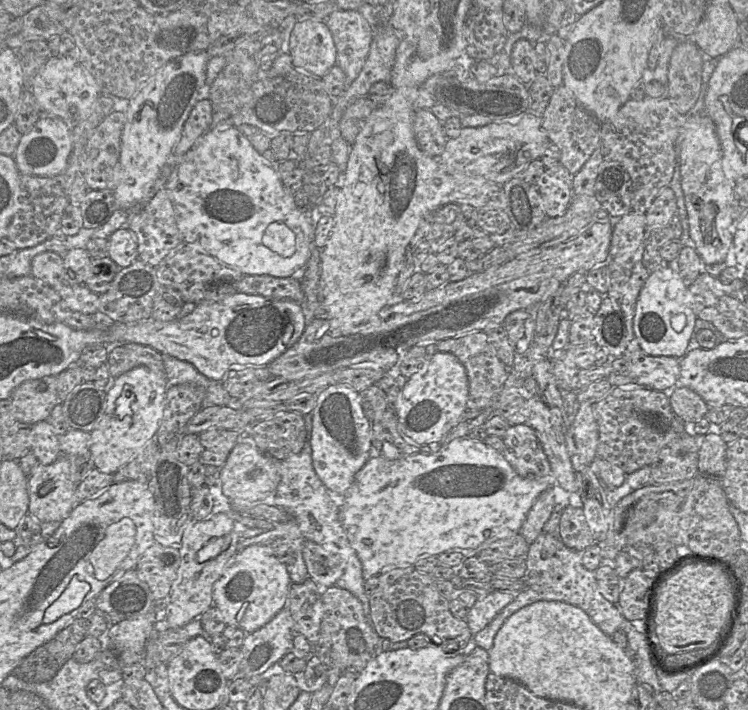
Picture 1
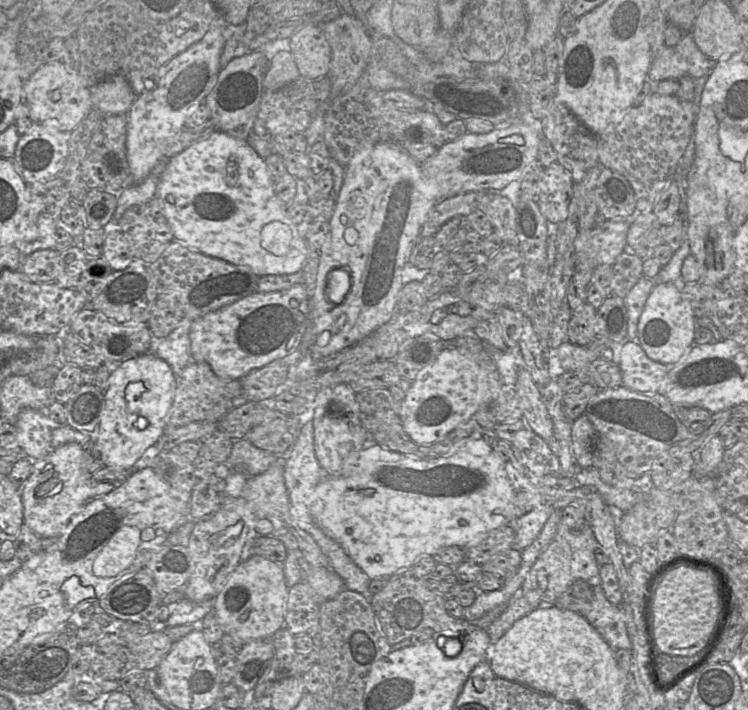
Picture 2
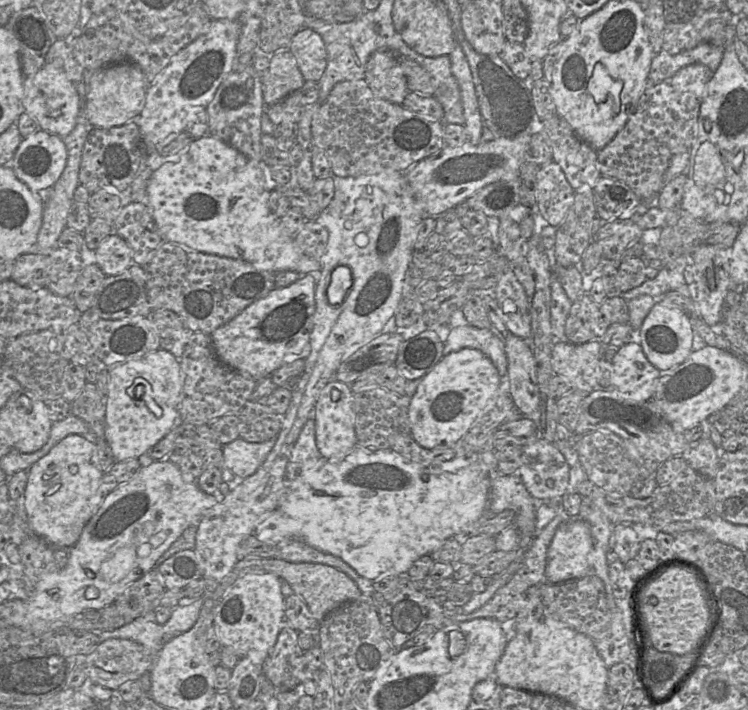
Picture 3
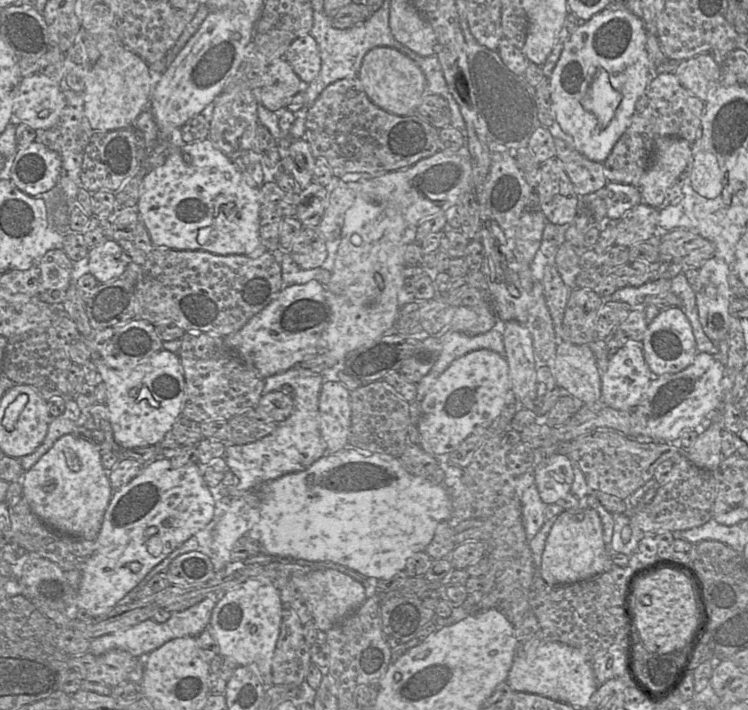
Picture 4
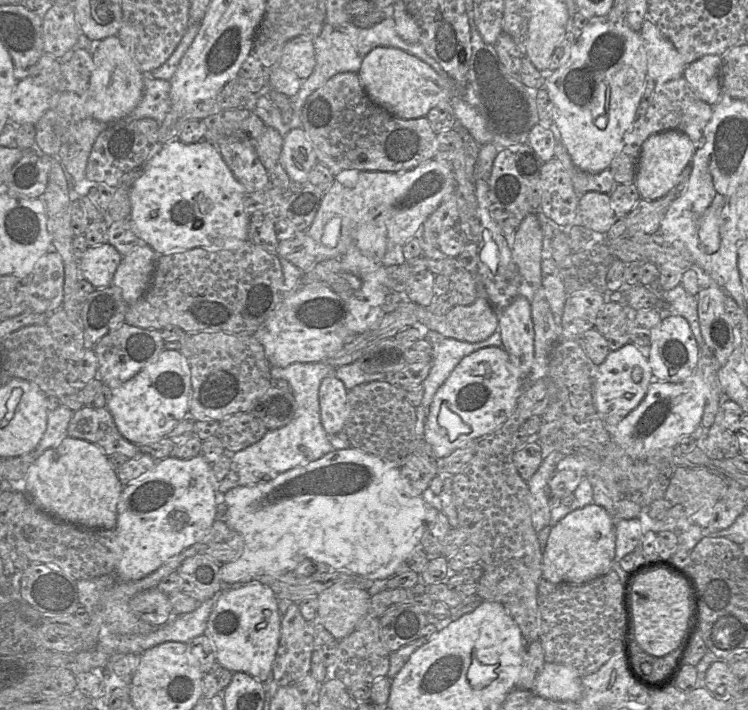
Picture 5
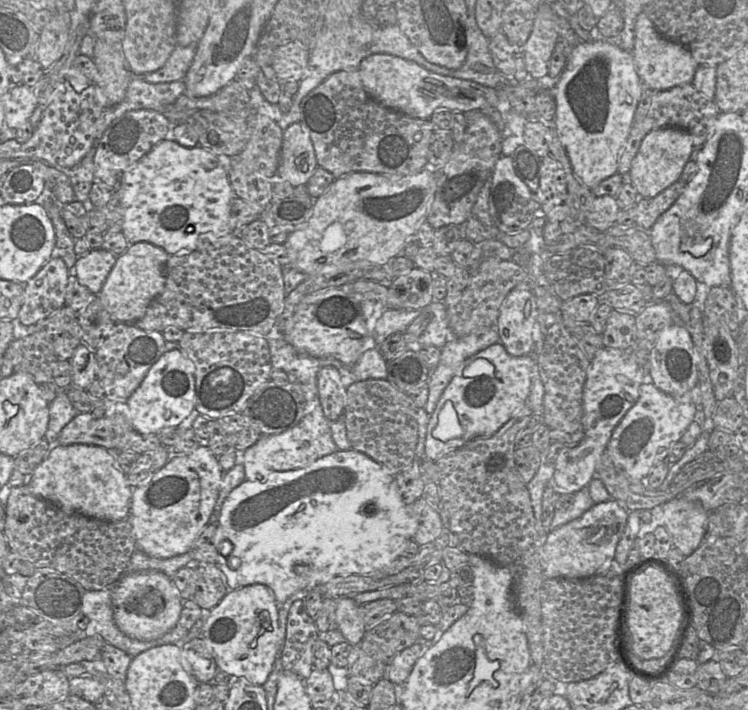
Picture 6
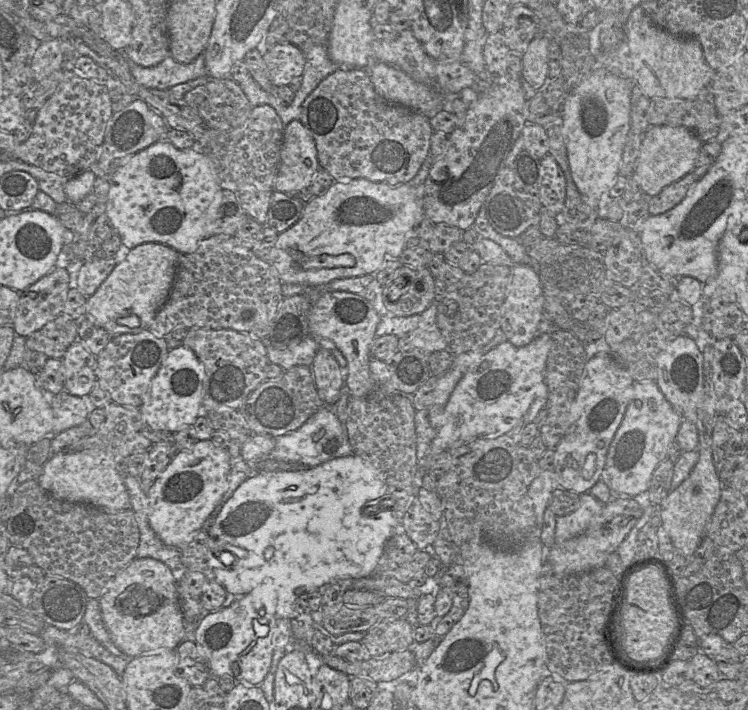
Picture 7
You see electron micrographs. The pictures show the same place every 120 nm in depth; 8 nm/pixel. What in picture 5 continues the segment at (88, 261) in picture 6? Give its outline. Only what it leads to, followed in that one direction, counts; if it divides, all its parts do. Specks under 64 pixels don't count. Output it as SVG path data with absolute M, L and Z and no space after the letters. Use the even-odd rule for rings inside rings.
M108 242L88 247L79 260L80 277L89 281L95 289L112 284L122 255Z

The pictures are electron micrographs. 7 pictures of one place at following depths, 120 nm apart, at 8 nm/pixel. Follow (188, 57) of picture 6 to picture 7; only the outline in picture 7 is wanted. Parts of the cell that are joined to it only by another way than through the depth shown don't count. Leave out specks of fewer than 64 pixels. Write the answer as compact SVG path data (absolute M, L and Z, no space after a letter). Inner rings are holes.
M204 53L188 64L177 62L170 54L153 67L142 67L129 59L128 62L135 80L151 89L168 90L175 85L206 75Z

